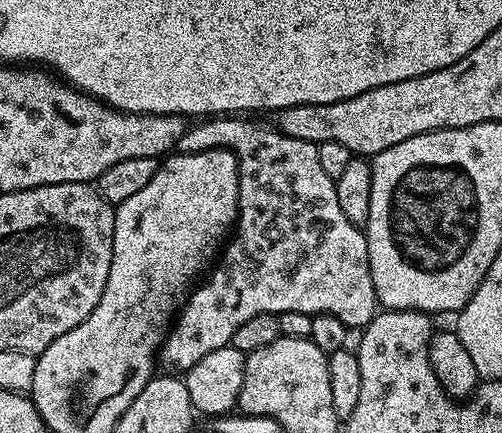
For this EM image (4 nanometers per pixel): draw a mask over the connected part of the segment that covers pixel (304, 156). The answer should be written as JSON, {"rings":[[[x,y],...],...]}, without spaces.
{"rings":[[[218,115],[213,119],[202,119],[191,124],[178,140],[176,149],[179,153],[198,153],[202,149],[230,149],[236,155],[238,160],[238,220],[236,232],[229,238],[228,244],[221,250],[220,256],[213,266],[214,274],[199,289],[197,286],[186,298],[185,305],[182,306],[170,332],[166,334],[166,339],[162,343],[161,364],[163,361],[170,368],[167,370],[173,371],[175,374],[184,375],[192,367],[196,367],[196,363],[200,363],[200,359],[204,359],[204,355],[208,355],[212,351],[220,351],[220,347],[230,344],[232,335],[236,335],[236,327],[248,323],[248,319],[253,319],[256,315],[280,314],[284,311],[300,311],[311,315],[327,313],[336,315],[336,319],[340,319],[340,323],[344,323],[347,327],[364,327],[376,316],[376,310],[379,308],[378,296],[372,287],[372,271],[368,267],[366,234],[359,226],[353,225],[344,215],[344,210],[340,208],[340,199],[336,199],[335,181],[328,179],[328,174],[320,168],[320,159],[316,155],[317,144],[304,139],[292,139],[281,133],[276,127],[267,125],[257,125],[254,119],[243,119],[238,115]]]}

